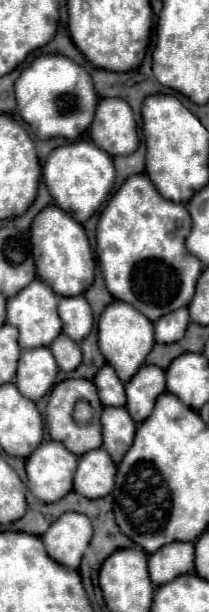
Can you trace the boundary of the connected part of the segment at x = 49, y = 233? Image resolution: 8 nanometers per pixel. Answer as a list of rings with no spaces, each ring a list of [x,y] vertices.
[[[45,206],[31,224],[31,246],[33,260],[37,266],[37,278],[47,282],[59,296],[77,296],[83,294],[95,278],[95,258],[89,246],[85,228],[65,214],[59,206]]]

